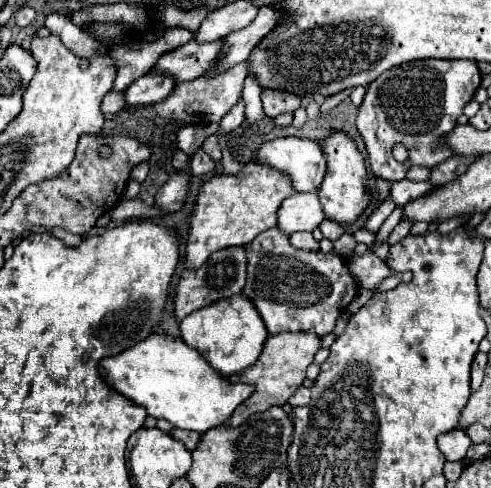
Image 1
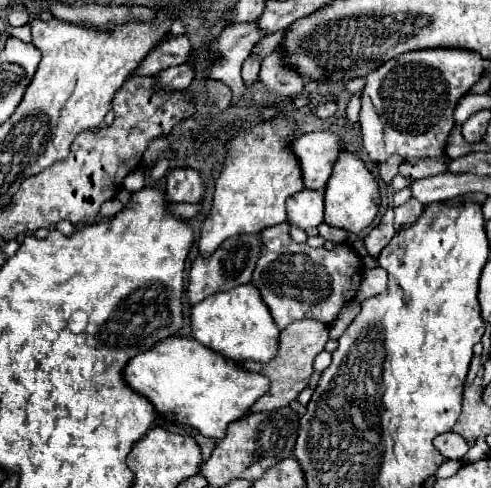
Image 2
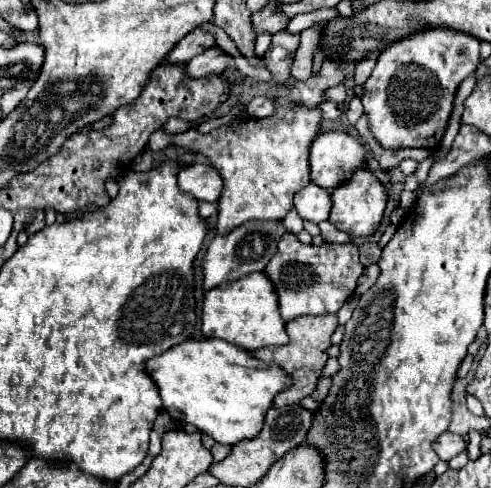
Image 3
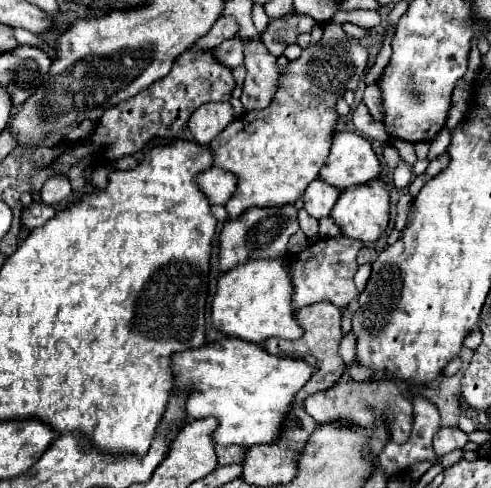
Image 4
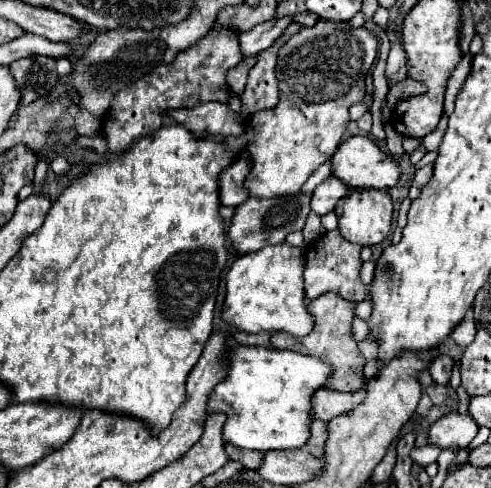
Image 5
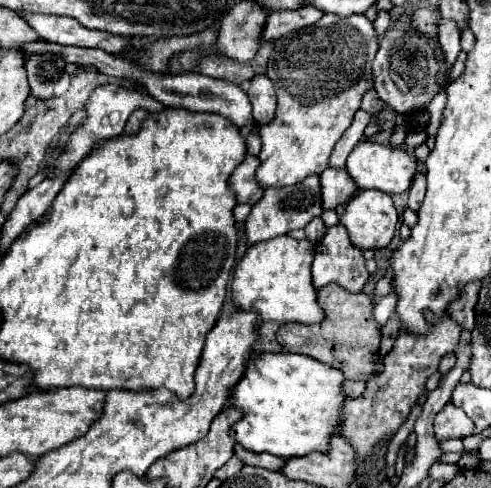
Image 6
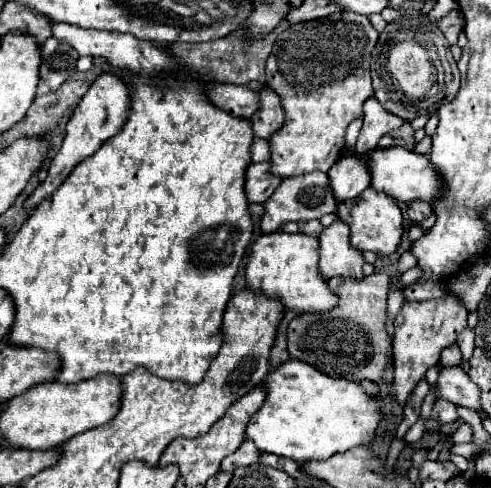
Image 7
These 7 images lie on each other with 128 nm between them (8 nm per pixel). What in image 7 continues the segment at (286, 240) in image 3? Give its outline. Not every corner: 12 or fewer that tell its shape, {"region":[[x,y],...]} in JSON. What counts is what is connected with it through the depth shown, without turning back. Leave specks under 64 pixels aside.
{"region":[[336,220],[320,236],[320,274],[362,280],[362,252]]}

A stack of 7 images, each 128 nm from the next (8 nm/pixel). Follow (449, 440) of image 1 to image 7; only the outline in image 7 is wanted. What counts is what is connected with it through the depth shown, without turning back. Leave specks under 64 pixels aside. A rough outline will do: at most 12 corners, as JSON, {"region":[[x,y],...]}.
{"region":[[438,398],[430,416],[440,426],[458,420],[456,406]]}

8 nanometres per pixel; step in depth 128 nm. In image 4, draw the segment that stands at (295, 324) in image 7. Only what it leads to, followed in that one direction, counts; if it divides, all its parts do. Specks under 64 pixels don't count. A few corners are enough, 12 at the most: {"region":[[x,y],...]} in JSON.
{"region":[[340,308],[296,312],[300,340],[268,340],[268,354],[306,360],[314,374],[292,404],[342,376]]}

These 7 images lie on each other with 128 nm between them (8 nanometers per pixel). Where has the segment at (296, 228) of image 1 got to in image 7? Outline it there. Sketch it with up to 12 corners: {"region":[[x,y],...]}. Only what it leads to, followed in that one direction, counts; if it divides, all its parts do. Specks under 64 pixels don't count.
{"region":[[346,154],[330,170],[336,202],[370,186],[366,164]]}

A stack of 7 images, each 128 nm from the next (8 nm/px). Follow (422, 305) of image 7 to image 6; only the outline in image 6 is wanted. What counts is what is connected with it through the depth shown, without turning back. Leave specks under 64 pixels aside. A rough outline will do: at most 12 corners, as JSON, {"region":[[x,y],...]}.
{"region":[[398,334],[382,372],[344,402],[338,434],[356,464],[396,434],[460,338]]}

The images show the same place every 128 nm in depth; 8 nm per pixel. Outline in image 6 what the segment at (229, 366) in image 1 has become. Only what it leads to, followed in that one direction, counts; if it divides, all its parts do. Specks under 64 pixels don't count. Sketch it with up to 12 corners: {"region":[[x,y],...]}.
{"region":[[312,242],[252,244],[232,300],[260,322],[324,318]]}

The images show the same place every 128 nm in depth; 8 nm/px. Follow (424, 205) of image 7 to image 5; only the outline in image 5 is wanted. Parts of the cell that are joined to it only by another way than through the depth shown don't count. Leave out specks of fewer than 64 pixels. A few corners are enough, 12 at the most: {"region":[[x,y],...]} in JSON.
{"region":[[432,164],[416,170],[410,198],[416,198],[422,186],[432,178]]}

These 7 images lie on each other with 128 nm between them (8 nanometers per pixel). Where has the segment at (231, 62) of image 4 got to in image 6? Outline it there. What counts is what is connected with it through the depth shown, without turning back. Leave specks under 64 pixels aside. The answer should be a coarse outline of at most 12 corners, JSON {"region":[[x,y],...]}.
{"region":[[312,4],[272,12],[260,38],[274,42],[290,32],[312,26],[322,12]]}

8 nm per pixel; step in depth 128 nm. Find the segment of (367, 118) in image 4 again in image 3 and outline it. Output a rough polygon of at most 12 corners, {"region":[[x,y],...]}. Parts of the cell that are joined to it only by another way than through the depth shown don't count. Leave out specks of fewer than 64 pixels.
{"region":[[358,96],[350,100],[346,118],[354,126],[362,114]]}

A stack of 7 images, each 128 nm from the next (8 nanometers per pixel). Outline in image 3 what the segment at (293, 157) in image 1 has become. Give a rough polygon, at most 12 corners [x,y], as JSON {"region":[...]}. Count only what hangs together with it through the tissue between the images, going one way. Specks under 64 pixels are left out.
{"region":[[320,132],[310,146],[310,178],[326,190],[364,166],[350,134]]}

